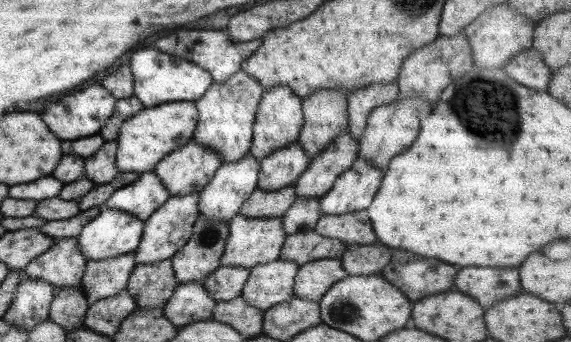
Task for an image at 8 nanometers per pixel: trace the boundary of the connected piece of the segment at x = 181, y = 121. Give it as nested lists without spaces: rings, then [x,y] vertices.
[[[173,101],[155,107],[144,107],[128,117],[119,128],[115,167],[118,172],[153,172],[158,161],[169,152],[185,145],[192,137],[197,125],[198,113],[194,102]]]

